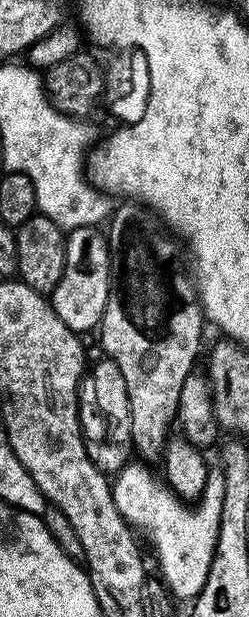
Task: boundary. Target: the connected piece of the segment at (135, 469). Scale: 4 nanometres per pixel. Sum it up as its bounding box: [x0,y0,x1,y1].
[111,459,222,599]

